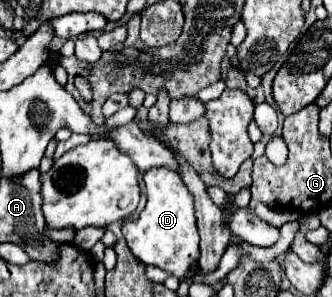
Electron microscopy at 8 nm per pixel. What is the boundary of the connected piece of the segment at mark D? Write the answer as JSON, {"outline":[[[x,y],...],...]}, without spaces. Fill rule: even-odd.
{"outline":[[[151,167],[143,173],[143,185],[147,191],[147,205],[137,219],[125,217],[121,231],[131,253],[145,265],[161,267],[163,271],[183,277],[191,263],[199,257],[199,233],[193,213],[193,199],[179,175],[169,167]]]}

